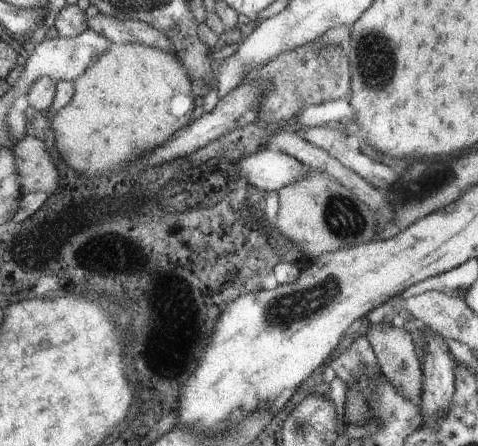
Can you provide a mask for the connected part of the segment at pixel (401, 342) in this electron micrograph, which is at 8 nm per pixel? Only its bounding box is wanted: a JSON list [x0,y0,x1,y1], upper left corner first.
[365,320,423,402]

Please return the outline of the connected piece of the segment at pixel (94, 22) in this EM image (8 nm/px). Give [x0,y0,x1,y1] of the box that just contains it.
[87,12,177,58]

